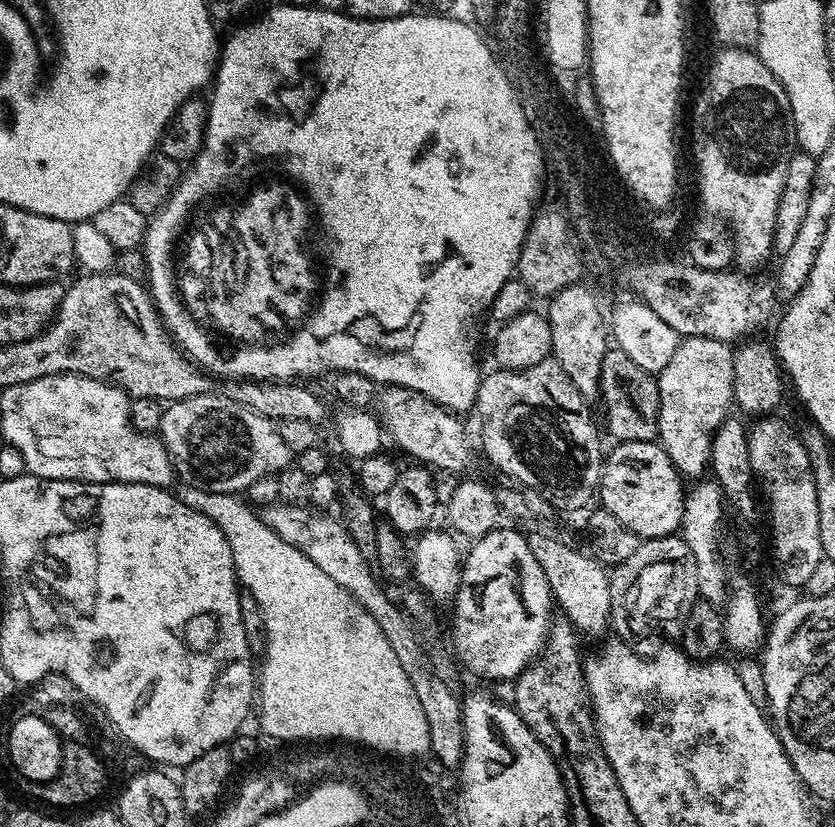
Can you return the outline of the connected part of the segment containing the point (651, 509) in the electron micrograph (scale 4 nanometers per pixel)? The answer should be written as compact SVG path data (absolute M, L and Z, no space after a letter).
M621 440L613 443L612 453L605 455L600 470L598 500L604 503L604 512L615 518L621 526L644 540L671 537L681 531L686 488L680 485L682 477L674 462L656 440Z

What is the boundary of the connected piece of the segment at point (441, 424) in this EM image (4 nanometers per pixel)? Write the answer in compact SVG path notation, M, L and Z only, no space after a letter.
M407 388L386 390L379 395L380 422L387 435L406 452L413 461L421 465L446 472L464 472L474 462L472 442L461 420L455 413L449 412L418 392Z

